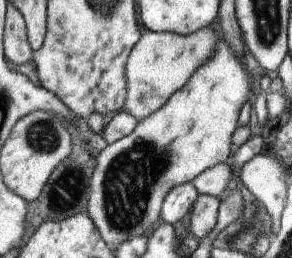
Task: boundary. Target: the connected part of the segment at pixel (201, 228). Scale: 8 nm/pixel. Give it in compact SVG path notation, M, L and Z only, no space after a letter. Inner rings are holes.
M198 194L189 215L189 235L201 239L213 229L219 202L220 200L215 196Z

